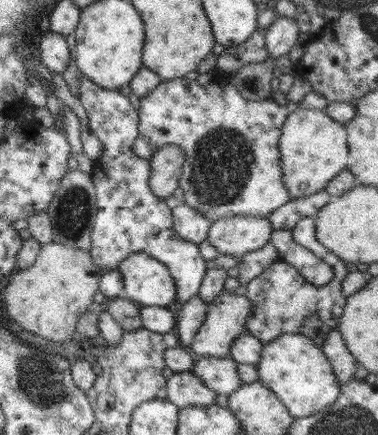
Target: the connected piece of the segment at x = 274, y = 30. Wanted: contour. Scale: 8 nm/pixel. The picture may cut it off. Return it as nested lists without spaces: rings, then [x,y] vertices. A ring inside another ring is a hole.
[[[281,16],[275,19],[265,31],[264,45],[266,46],[269,60],[278,59],[287,54],[299,38],[300,31],[294,18]]]

